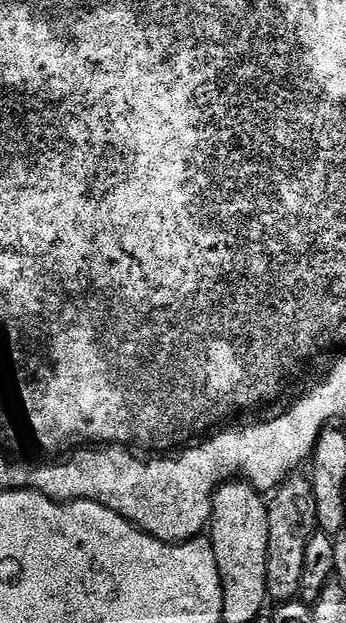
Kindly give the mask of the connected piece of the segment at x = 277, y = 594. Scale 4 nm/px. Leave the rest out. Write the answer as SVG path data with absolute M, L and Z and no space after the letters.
M293 474L279 486L268 505L267 577L268 598L274 603L295 600L304 574L306 543L317 530L317 503L311 493L311 480Z

